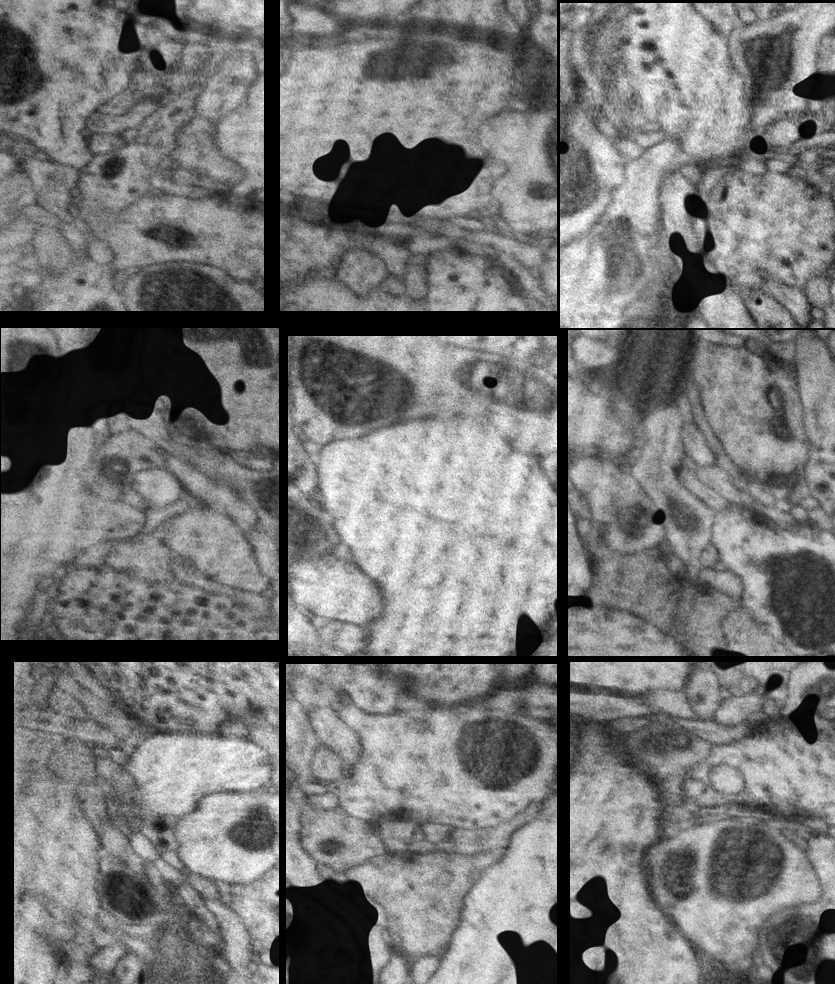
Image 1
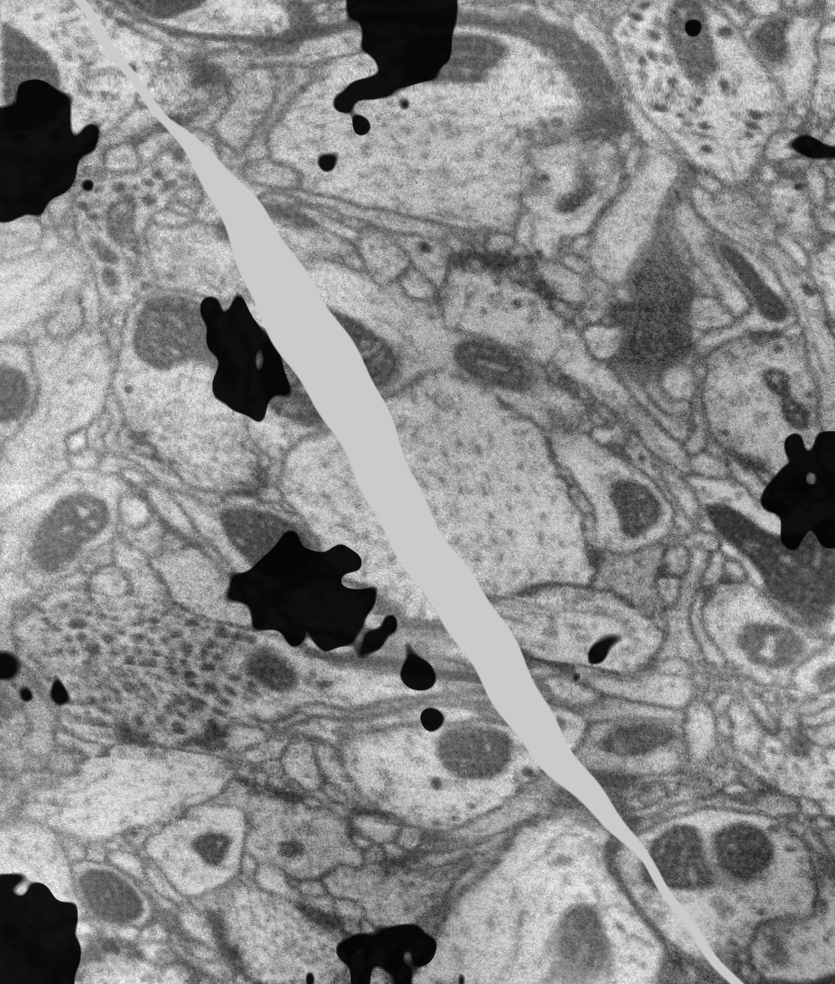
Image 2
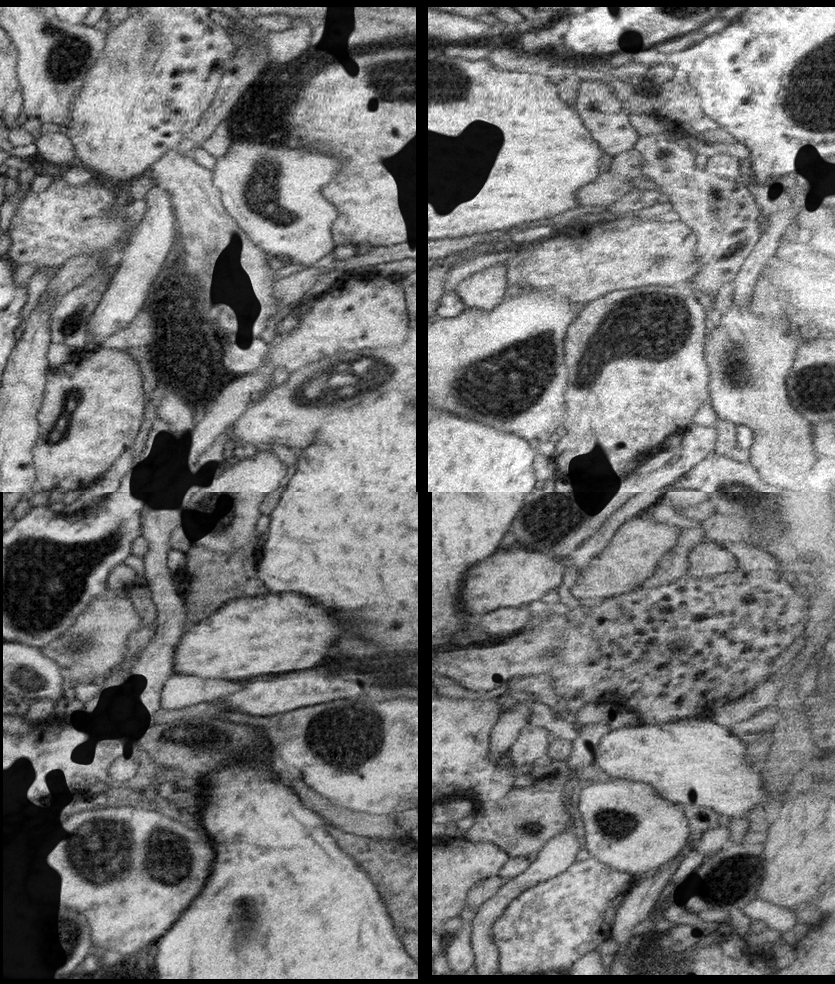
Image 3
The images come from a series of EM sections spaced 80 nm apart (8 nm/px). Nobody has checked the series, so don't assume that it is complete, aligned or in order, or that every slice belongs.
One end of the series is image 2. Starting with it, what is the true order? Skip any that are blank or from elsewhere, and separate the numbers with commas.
2, 3, 1

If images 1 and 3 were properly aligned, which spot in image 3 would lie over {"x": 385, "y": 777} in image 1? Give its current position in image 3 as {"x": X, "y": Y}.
{"x": 470, "y": 760}

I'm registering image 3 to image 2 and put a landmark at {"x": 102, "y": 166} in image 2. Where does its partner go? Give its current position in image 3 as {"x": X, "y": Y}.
{"x": 739, "y": 171}

